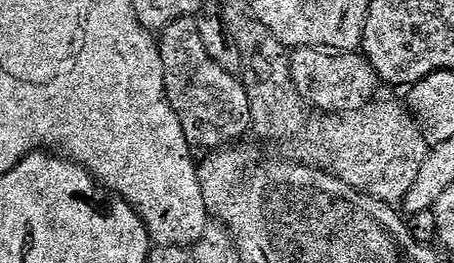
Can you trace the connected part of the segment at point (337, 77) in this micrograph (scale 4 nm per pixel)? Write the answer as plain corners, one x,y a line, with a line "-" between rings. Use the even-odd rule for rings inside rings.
297,48
290,53
291,77
297,86
299,95
303,97
308,105
311,104
323,114
338,114
340,112
352,112
358,108
364,108
366,104
376,99
378,88
381,88
379,75
375,72
375,67
367,61
366,56
358,51
334,52
321,48

